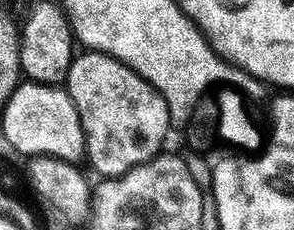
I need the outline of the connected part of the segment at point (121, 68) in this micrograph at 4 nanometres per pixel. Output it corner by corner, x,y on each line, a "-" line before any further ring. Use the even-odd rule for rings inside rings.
81,51
70,63
69,73
63,85
79,111
79,119
85,136
85,157
90,167
95,172
101,173
97,175
102,178
121,177
128,169
134,169
135,166
150,161
152,157
162,152
161,144
164,143
169,129
171,130
169,105
163,99
163,95
159,95
159,91
155,91
151,83
143,80
131,67
109,57
106,53

